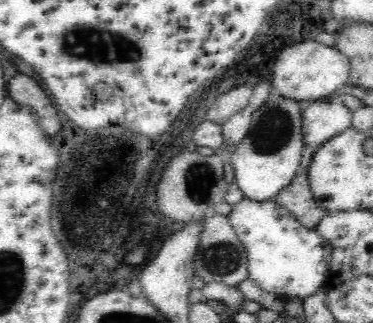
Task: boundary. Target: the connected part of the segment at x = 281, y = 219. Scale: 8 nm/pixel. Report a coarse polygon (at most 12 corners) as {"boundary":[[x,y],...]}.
{"boundary":[[272,199],[228,216],[247,278],[282,297],[322,286],[331,247]]}

